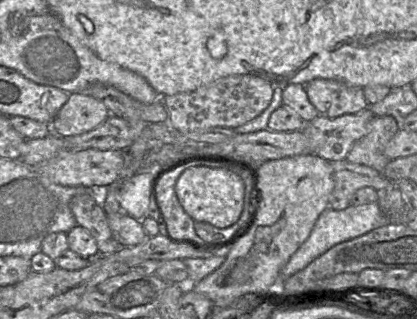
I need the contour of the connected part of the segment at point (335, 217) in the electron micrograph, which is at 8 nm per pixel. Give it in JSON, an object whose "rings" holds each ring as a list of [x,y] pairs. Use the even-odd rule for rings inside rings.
{"rings":[[[377,202],[363,204],[358,206],[350,205],[344,210],[333,210],[327,207],[318,217],[315,222],[309,237],[305,242],[296,250],[296,252],[290,257],[285,266],[281,269],[281,279],[285,280],[291,275],[304,269],[317,257],[328,251],[333,246],[361,236],[388,224],[389,221],[386,216],[380,210]]]}

